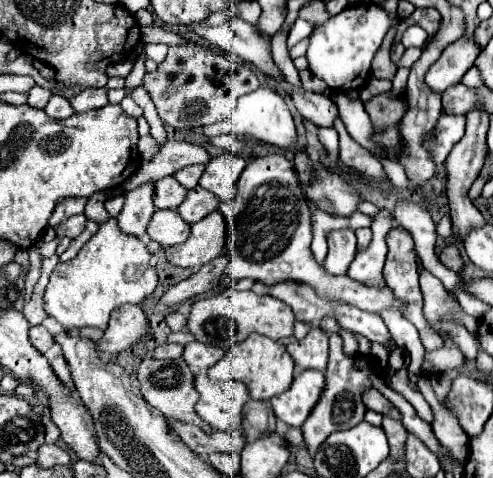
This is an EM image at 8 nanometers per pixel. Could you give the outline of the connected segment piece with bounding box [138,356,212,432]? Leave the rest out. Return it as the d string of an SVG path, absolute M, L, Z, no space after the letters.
M146 356L140 366L138 366L138 382L140 382L140 392L144 400L162 412L168 420L180 420L184 424L196 424L204 432L212 432L212 428L194 412L194 404L198 400L198 392L194 390L194 374L190 368L184 364L182 358L178 360L154 360L152 356Z

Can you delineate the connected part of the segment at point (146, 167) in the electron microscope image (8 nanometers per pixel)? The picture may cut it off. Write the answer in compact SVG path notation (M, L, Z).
M166 142L162 150L150 160L142 162L138 170L122 184L124 192L138 188L146 182L158 182L164 176L172 176L176 170L190 164L206 164L210 160L208 152L202 146L194 146L188 142Z

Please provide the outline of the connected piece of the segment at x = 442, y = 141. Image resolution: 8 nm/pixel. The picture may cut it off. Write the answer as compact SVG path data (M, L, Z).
M440 116L438 124L436 124L436 138L428 144L428 148L432 150L434 162L442 164L448 156L448 152L452 150L452 146L464 136L464 126L466 126L466 116Z

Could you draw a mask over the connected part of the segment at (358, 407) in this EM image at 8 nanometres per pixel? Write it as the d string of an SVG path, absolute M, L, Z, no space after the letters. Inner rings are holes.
M336 332L330 334L330 356L328 356L328 366L326 366L324 392L322 392L316 408L312 410L312 416L308 416L306 424L302 424L302 434L308 444L310 456L314 456L314 452L324 442L324 438L328 438L330 432L352 428L364 420L364 412L368 408L362 402L362 394L368 392L370 388L374 388L370 376L376 370L378 370L376 366L358 366L356 358L350 358L344 354L340 334L336 334Z

